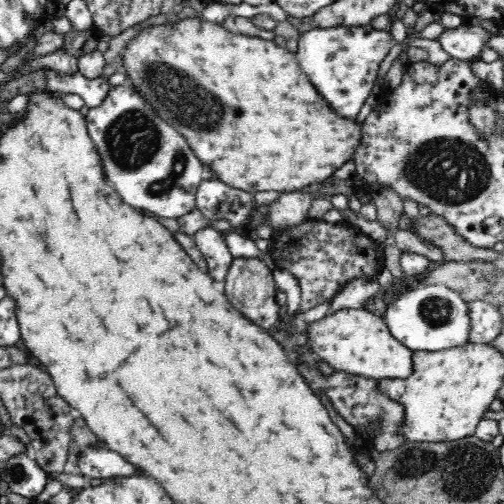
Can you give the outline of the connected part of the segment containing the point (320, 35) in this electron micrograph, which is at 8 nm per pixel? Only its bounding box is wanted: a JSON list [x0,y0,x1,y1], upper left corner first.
[296,24,393,121]

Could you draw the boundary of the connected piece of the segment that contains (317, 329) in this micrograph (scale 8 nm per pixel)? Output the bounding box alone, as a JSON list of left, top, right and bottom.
[306,308,412,380]

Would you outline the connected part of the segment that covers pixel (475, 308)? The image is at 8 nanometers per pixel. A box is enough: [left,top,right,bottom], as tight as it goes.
[466,300,502,344]

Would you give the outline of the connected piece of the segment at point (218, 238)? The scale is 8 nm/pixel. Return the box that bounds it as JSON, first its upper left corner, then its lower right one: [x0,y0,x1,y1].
[192,227,234,282]

